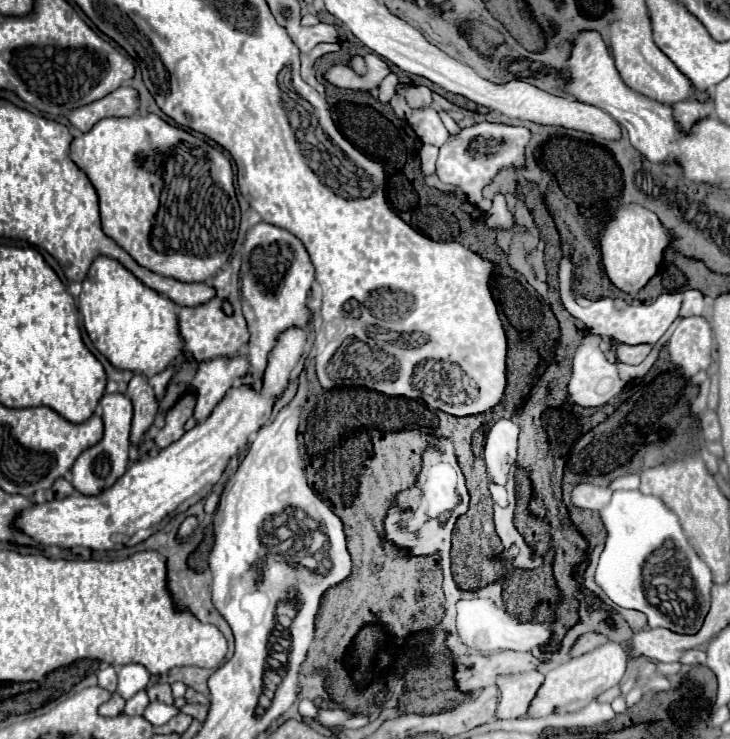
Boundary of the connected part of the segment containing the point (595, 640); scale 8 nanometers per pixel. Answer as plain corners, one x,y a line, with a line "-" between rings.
600,634
582,636
582,638
576,642
576,646
574,646
574,650
572,650
572,656
580,656
580,654
584,654
584,652
590,652
590,650
594,650
596,646
600,646
600,644
604,644
604,642
606,642
606,638
600,636

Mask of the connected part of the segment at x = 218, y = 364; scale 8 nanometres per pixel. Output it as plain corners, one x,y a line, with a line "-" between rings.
212,358
208,362
200,362
194,380
186,388
186,392
196,394
194,418
198,422
208,418
212,408
222,400
234,380
238,376
244,376
248,370
250,366
244,358

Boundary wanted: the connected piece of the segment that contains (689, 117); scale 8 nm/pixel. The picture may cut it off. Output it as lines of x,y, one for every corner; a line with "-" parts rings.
686,100
686,102
672,104
674,118
676,118
678,124
680,124
682,128
686,128
686,130
688,130
696,120
708,116
708,114
712,112
712,108
714,108
714,102
712,102
712,100
706,102
706,104
696,102
696,100

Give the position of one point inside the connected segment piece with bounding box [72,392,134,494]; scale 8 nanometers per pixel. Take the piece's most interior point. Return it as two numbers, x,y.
97,468

